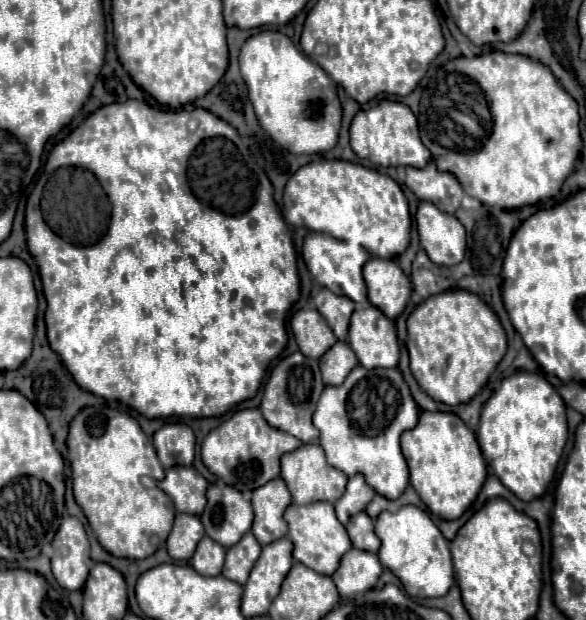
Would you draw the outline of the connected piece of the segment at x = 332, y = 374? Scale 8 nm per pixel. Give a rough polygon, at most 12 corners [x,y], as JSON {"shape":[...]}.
{"shape":[[336,342],[322,358],[322,378],[338,386],[358,364],[346,342]]}

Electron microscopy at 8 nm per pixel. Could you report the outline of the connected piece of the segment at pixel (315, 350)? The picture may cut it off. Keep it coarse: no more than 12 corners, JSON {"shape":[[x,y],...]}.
{"shape":[[316,308],[290,320],[296,344],[308,358],[320,358],[334,332]]}

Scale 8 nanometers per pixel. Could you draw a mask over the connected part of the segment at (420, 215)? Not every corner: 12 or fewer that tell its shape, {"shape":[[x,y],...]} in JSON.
{"shape":[[420,202],[420,244],[436,264],[464,258],[466,232],[432,202]]}

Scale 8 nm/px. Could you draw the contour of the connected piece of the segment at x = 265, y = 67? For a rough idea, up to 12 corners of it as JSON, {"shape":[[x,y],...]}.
{"shape":[[276,30],[240,72],[260,126],[292,154],[338,140],[326,72]]}

